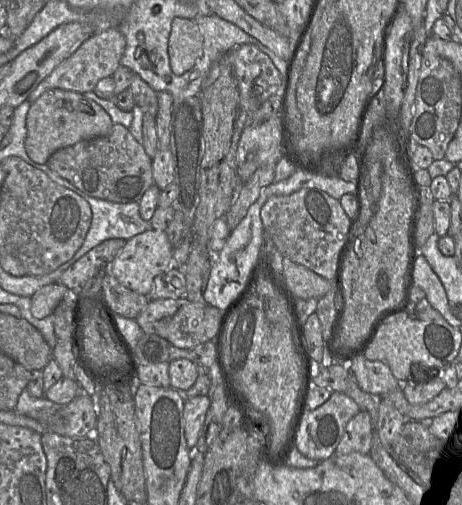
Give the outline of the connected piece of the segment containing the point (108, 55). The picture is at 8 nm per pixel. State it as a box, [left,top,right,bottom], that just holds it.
[28,27,125,104]

